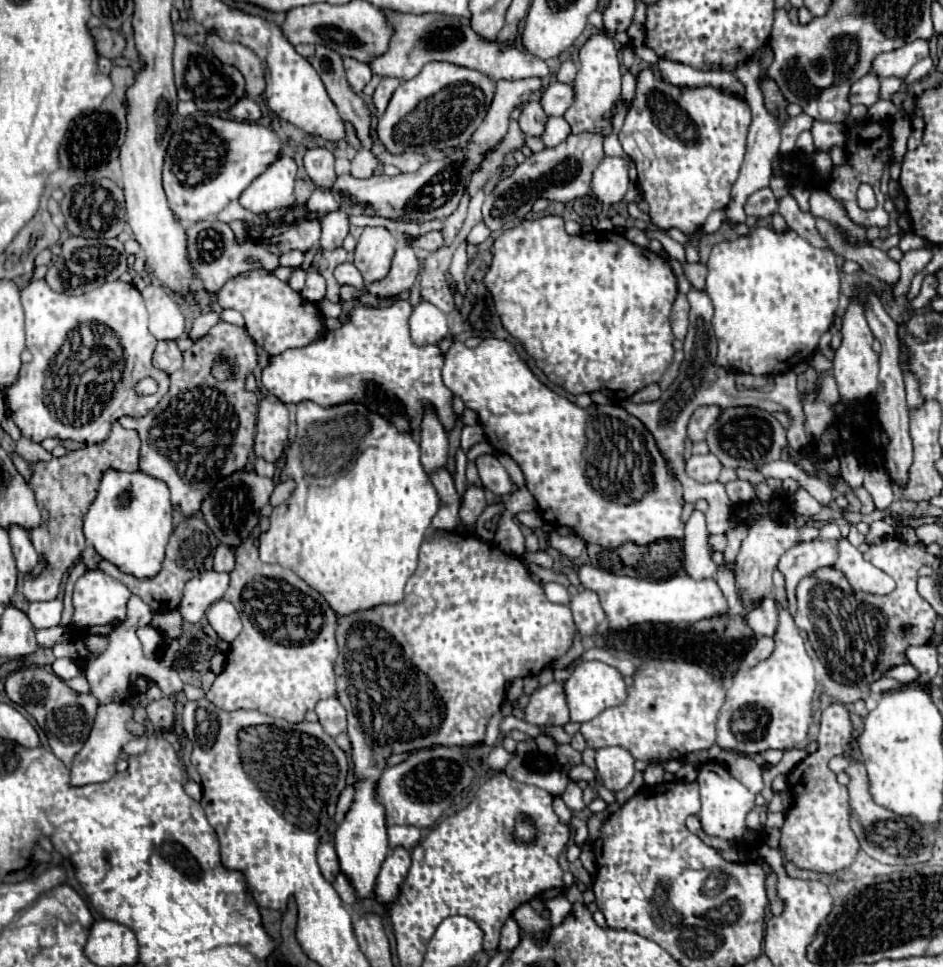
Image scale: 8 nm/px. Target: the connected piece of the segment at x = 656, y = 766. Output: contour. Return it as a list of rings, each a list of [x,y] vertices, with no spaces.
[[[649,763],[649,767],[643,773],[647,785],[659,785],[659,783],[663,783],[663,775],[665,775],[665,769],[663,769],[661,763]]]

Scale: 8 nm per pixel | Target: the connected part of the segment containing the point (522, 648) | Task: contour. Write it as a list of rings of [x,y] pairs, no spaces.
[[[435,531],[425,537],[419,567],[407,581],[403,603],[379,605],[369,611],[339,617],[339,657],[335,661],[335,669],[339,669],[337,695],[347,709],[357,783],[355,803],[337,827],[333,845],[341,873],[353,881],[357,897],[371,897],[381,861],[385,861],[389,853],[385,811],[375,801],[375,785],[383,773],[385,759],[391,753],[429,745],[469,747],[481,743],[489,719],[505,701],[507,681],[531,675],[537,667],[543,671],[545,665],[563,657],[573,645],[575,631],[571,609],[551,603],[541,583],[531,579],[519,557],[505,555],[495,543],[451,531]]]

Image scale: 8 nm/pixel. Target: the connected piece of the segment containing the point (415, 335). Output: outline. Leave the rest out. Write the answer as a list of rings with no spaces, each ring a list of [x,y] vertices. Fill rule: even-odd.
[[[421,301],[409,317],[409,331],[413,345],[437,345],[443,337],[449,335],[447,315],[441,313],[435,305]]]

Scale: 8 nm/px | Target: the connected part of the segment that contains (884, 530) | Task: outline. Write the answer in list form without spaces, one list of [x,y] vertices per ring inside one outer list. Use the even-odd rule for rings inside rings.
[[[873,521],[869,525],[869,533],[867,533],[867,543],[879,543],[883,537],[889,537],[891,533],[895,533],[895,527],[887,525],[885,521]]]

